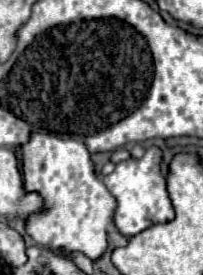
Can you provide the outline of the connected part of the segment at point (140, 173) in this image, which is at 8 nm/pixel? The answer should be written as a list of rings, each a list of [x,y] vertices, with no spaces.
[[[148,147],[142,159],[130,157],[126,161],[120,161],[116,163],[116,169],[110,175],[102,177],[102,183],[116,199],[114,225],[122,235],[134,237],[152,225],[168,223],[174,219],[174,209],[166,189],[166,177],[162,175],[160,165],[162,165],[162,149]]]

